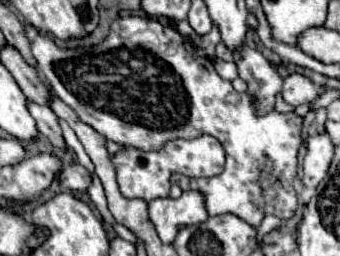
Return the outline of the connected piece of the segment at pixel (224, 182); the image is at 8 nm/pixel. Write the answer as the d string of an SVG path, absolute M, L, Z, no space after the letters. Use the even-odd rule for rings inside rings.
M121 16L117 18L113 24L111 24L111 32L109 36L95 44L95 46L89 46L89 48L59 48L49 36L41 34L37 28L33 28L31 24L23 24L25 26L25 34L31 42L31 54L33 58L37 60L37 70L45 76L45 80L49 82L49 86L53 88L53 92L67 104L75 110L75 114L81 118L81 122L89 124L91 128L95 128L103 138L107 140L113 140L117 144L123 144L123 146L137 146L137 148L143 148L143 150L159 150L167 140L173 140L173 138L195 138L195 136L201 136L201 134L211 134L213 138L217 138L221 142L221 146L225 148L225 168L219 176L213 176L213 178L193 178L189 180L187 176L179 176L175 174L173 176L173 184L181 186L181 190L197 190L203 194L205 198L205 208L207 208L207 214L209 216L217 216L217 214L235 214L239 216L241 220L245 220L247 224L251 224L253 228L259 226L259 222L263 220L265 214L275 214L277 218L281 220L287 220L295 214L297 210L297 196L295 196L295 190L293 190L293 180L297 178L297 152L299 152L299 146L301 146L301 118L295 116L293 112L287 112L287 114L279 114L279 112L271 112L269 116L265 118L257 118L251 110L251 104L249 104L249 96L245 92L235 92L235 88L231 86L229 80L223 80L211 60L207 58L199 58L193 50L193 44L183 38L173 26L163 26L161 22L157 20L151 20L151 18L141 18L141 16Z

